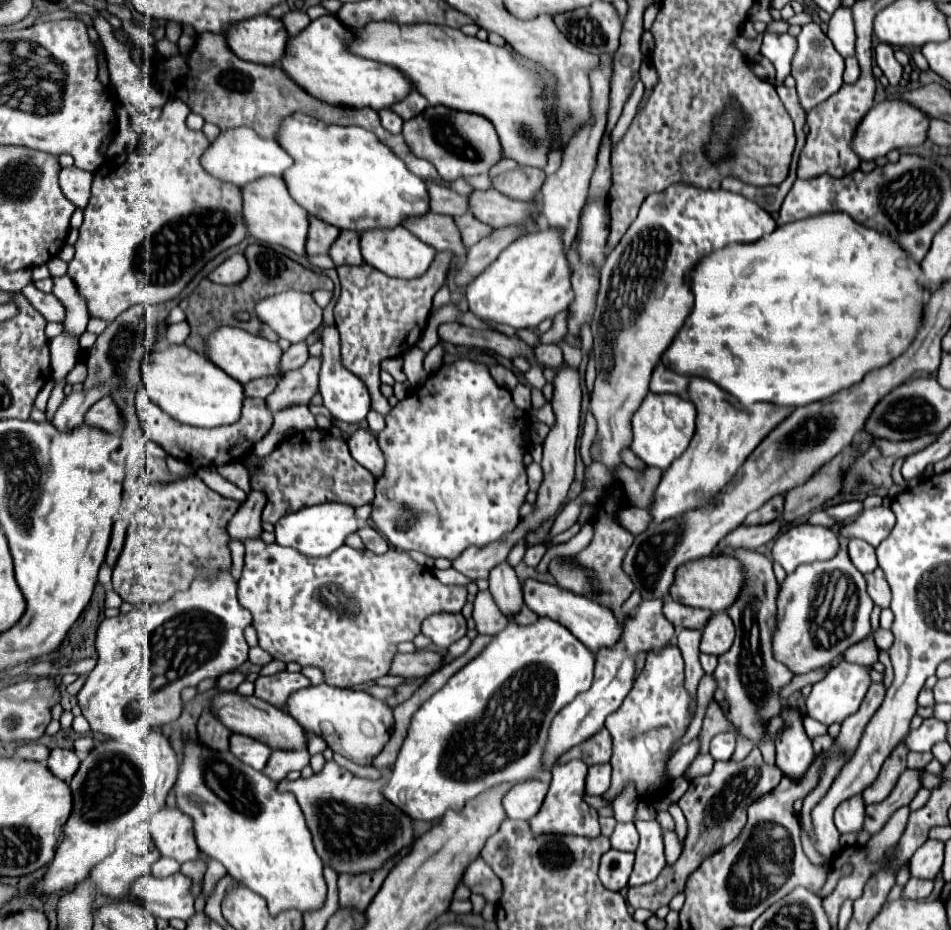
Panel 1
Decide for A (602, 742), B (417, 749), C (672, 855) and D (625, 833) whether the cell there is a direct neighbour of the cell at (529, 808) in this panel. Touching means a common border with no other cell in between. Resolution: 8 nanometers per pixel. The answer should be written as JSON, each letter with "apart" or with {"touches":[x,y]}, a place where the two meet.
{"A":"apart","B":{"touches":[532,779]},"C":"apart","D":"apart"}

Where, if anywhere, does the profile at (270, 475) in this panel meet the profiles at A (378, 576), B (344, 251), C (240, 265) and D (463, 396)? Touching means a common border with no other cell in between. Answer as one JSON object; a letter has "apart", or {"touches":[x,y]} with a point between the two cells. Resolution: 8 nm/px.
{"A":"apart","B":"apart","C":"apart","D":{"touches":[373,490]}}

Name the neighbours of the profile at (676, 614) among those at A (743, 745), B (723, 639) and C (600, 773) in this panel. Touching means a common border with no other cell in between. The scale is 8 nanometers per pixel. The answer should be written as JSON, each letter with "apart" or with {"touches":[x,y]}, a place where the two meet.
{"A":"apart","B":{"touches":[707,622]},"C":"apart"}

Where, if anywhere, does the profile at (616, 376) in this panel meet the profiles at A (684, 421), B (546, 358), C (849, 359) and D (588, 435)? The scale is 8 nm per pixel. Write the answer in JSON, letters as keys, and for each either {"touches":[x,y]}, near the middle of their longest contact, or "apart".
{"A":{"touches":[633,415]},"B":"apart","C":{"touches":[691,282]},"D":{"touches":[595,434]}}

